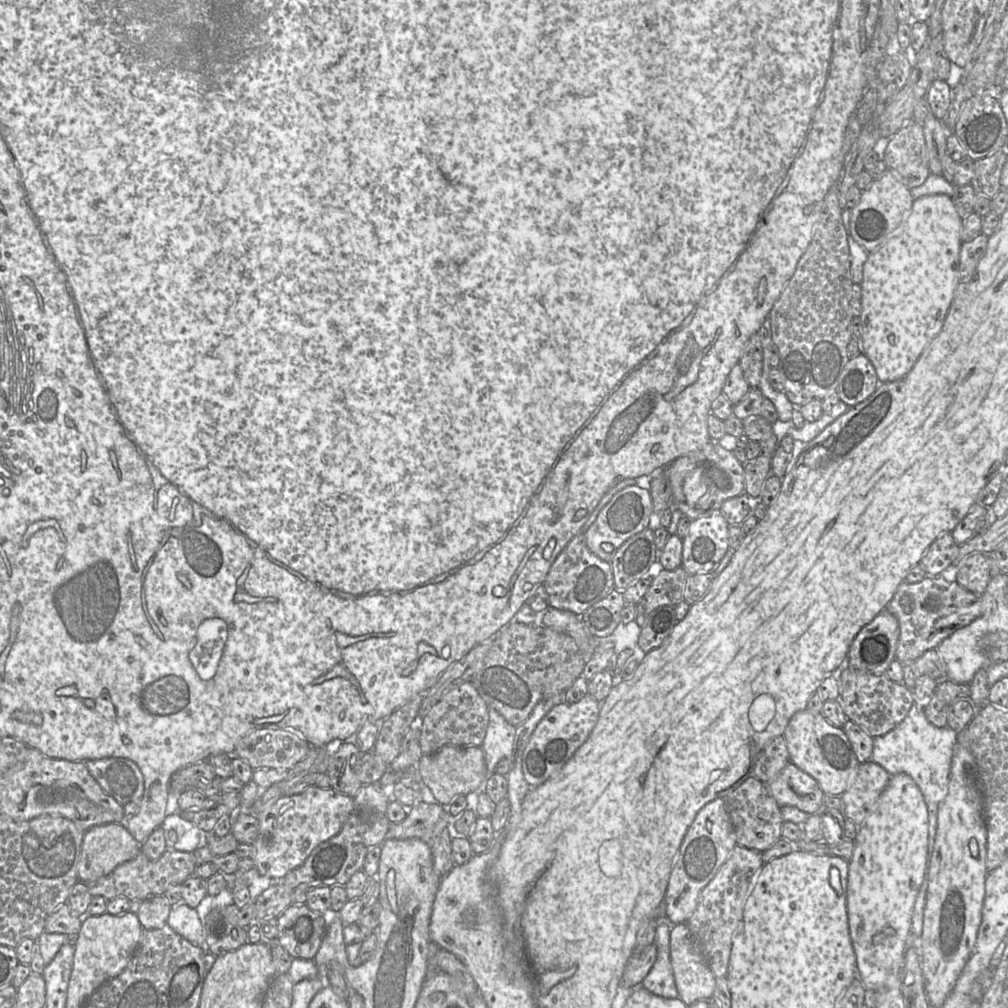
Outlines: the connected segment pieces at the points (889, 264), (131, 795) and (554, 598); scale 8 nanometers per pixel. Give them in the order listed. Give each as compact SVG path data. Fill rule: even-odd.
M934 194L914 199L912 210L900 234L891 234L876 250L868 254L863 266L861 286L861 353L875 368L880 383L906 376L928 344L940 333L960 283L959 261L962 218L952 197Z
M108 757L89 760L86 766L101 788L122 806L141 800L144 777L132 760Z
M579 532L557 556L543 585L549 596L550 607L559 610L567 610L580 616L593 604L606 597L606 595L614 588L614 579L611 564L593 554L587 547L585 533Z

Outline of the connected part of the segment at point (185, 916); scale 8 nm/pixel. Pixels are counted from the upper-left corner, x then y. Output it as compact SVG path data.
M185 903L172 906L167 925L178 935L206 951L205 930L195 909Z

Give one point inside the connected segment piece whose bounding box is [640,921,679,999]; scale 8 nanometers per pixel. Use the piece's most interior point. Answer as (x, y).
(660, 980)

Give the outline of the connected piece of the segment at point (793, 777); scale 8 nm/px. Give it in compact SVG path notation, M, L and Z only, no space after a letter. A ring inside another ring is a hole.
M792 762L766 785L780 807L795 806L809 815L823 808L824 792L819 783Z

